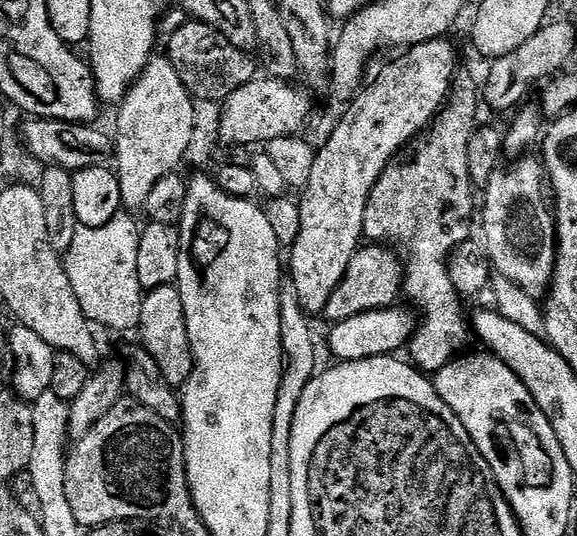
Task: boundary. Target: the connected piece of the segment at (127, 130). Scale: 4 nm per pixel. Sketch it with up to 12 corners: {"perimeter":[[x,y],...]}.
{"perimeter":[[156,54],[118,105],[120,203],[175,173],[196,108]]}

